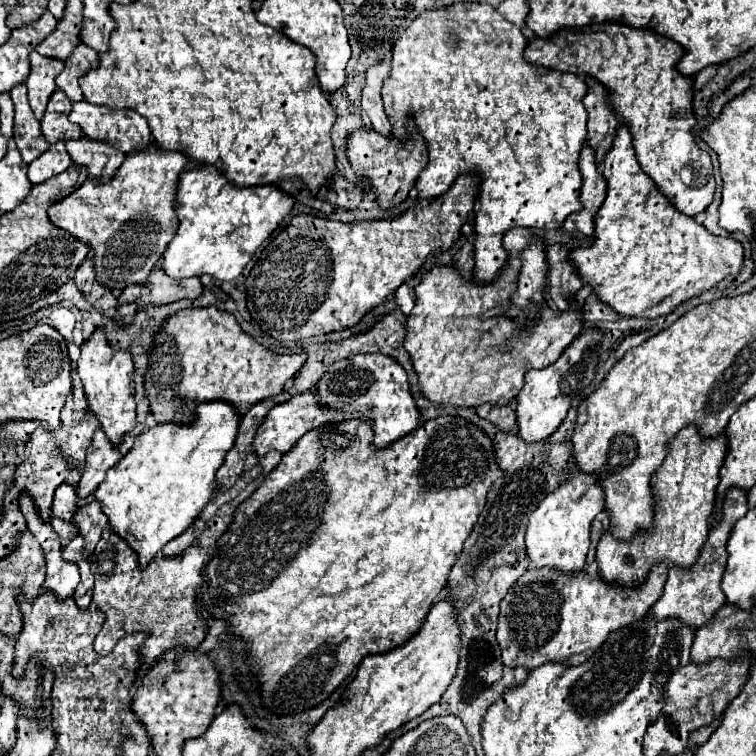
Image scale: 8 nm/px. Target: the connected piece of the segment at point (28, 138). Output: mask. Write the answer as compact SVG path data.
M14 86L10 90L12 102L14 102L14 140L16 146L22 154L22 160L28 164L34 158L38 158L44 150L48 150L48 142L42 136L40 130L40 122L34 118L32 108L28 104L28 94L26 94L26 86Z

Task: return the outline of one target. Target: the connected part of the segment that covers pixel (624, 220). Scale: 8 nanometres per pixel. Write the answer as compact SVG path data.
M622 124L616 132L612 150L606 154L602 164L602 174L608 182L608 196L602 208L596 214L596 238L590 248L576 248L570 254L570 260L576 264L580 278L594 288L598 298L612 306L616 312L624 316L642 316L656 318L672 312L678 304L702 294L704 290L718 284L728 274L738 274L742 268L742 244L734 238L722 238L710 234L702 224L694 218L686 218L680 214L672 202L656 188L652 178L644 174L640 168L632 136L626 124Z

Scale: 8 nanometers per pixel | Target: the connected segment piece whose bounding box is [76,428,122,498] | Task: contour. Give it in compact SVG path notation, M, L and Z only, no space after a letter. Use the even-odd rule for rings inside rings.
M96 430L94 432L94 440L88 448L88 456L86 456L86 464L84 464L84 472L82 478L78 482L78 496L86 498L90 492L94 492L98 488L98 484L106 478L106 472L116 466L116 462L122 458L122 454L118 452L116 446L112 446L112 442L108 442L108 438L104 438L104 430Z

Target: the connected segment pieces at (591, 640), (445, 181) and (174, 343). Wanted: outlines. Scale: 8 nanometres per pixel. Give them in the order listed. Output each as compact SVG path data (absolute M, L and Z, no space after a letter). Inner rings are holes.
M660 564L648 574L644 586L624 590L606 586L600 576L592 578L584 572L560 574L548 566L528 568L500 602L496 638L502 650L502 662L510 668L522 666L526 670L534 670L546 662L566 662L566 666L584 664L608 640L610 632L630 626L630 622L638 622L648 614L662 594L666 572L666 566Z
M464 2L426 10L394 42L390 78L382 88L384 108L394 126L392 134L402 138L402 120L406 114L412 114L426 140L428 164L416 180L420 198L432 200L444 194L460 174L482 178L480 210L474 220L474 278L480 282L490 282L504 268L506 252L502 248L502 234L506 230L514 226L526 226L538 232L552 230L568 214L582 208L578 200L582 186L578 156L588 136L582 104L588 86L572 72L546 70L526 62L522 56L526 42L520 28L502 18L490 4Z
M216 306L186 308L170 316L164 326L154 334L154 342L148 352L148 370L144 376L144 386L156 422L190 422L190 410L202 402L212 400L226 400L238 410L238 414L246 414L252 404L282 392L284 384L298 374L304 360L304 352L274 354L272 350L264 348L248 332L244 332L236 318L226 310L218 310Z

